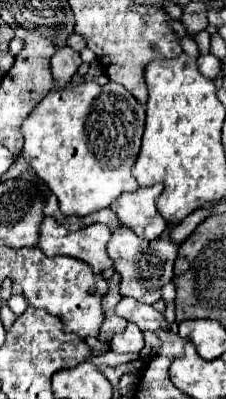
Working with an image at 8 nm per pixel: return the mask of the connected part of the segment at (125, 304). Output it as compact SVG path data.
M124 297L116 305L116 315L124 317L126 321L136 323L140 327L140 331L158 331L158 329L168 329L170 327L160 311L156 311L154 307L144 305L136 299L130 299L130 297Z

